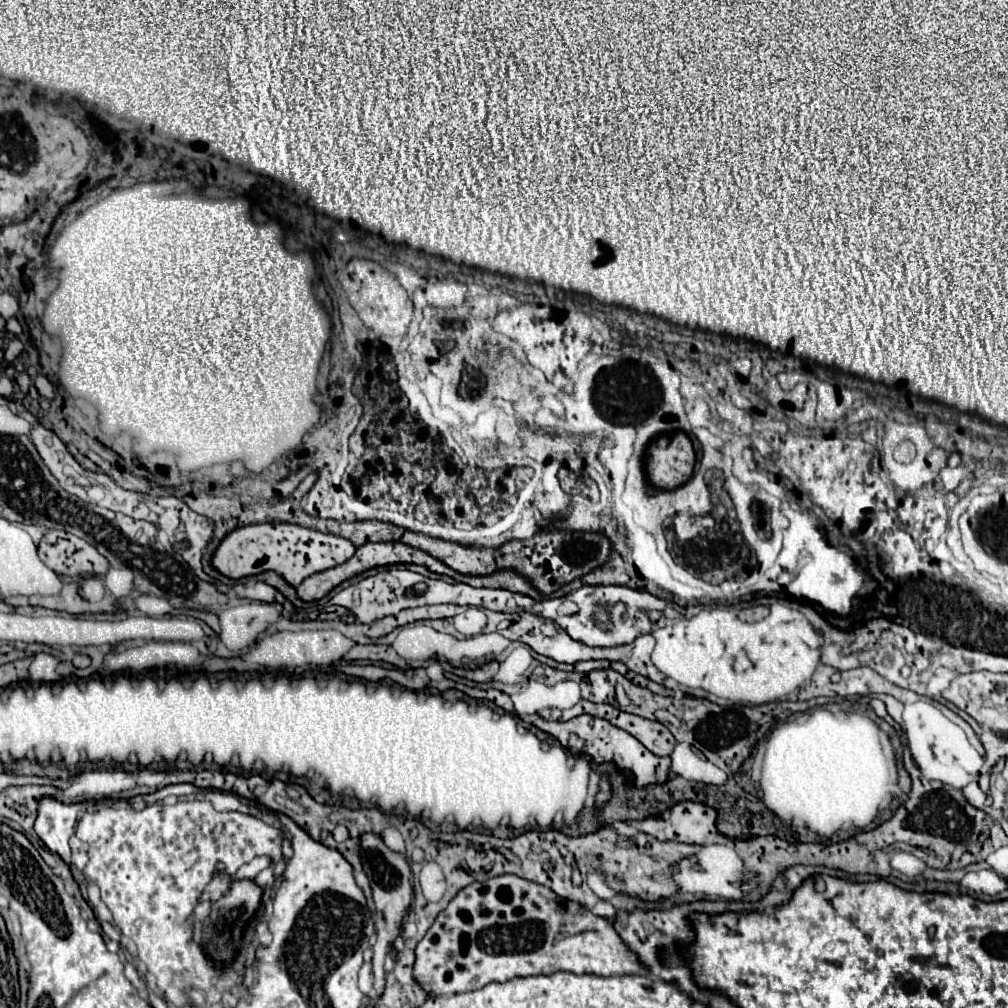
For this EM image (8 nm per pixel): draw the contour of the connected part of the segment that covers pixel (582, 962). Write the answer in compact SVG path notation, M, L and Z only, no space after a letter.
M505 874L487 882L473 882L449 902L449 906L437 916L433 926L427 930L427 934L423 936L423 940L419 940L415 948L413 980L421 986L427 996L433 998L443 994L479 990L489 982L507 982L515 976L553 974L559 970L595 976L647 972L647 968L639 964L637 956L627 950L609 920L591 914L577 902L559 898L555 892L541 884Z

